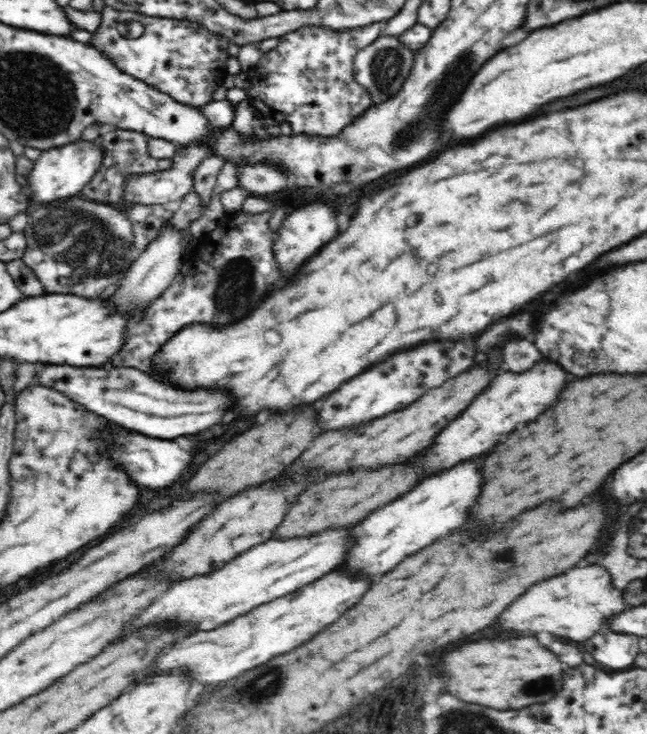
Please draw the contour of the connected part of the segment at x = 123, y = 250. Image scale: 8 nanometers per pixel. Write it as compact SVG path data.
M78 195L50 204L31 206L27 213L27 225L23 230L26 250L21 257L35 276L42 282L46 293L74 293L82 297L103 296L114 293L122 285L125 274L138 255L134 247L133 221L129 216L105 203L82 200Z

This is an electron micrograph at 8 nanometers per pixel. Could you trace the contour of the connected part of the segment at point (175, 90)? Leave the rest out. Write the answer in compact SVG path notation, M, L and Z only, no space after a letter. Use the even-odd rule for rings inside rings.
M113 6L104 7L100 13L98 28L91 34L90 45L97 48L101 53L111 56L113 64L127 75L142 80L150 86L169 94L182 104L202 107L213 100L214 90L224 82L228 76L228 46L229 39L220 34L210 32L205 25L197 21L178 20L170 17L148 16L137 10L121 10ZM122 22L140 22L144 27L143 34L138 38L128 38L120 35L118 24Z

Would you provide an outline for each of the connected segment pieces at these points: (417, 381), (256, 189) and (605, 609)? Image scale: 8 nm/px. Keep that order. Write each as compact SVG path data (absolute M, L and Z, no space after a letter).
M432 342L402 351L398 356L392 356L392 360L388 360L386 364L370 368L370 372L348 380L346 384L342 384L342 388L332 392L318 410L318 422L324 430L342 431L356 427L358 422L368 423L390 412L402 410L430 389L442 386L442 382L454 378L460 372L470 370L470 356L474 354L474 350L475 346L468 346L466 342Z
M258 163L254 164L253 167L244 167L239 168L238 174L238 187L242 188L242 190L246 190L252 195L262 196L265 194L274 194L276 190L282 190L282 188L286 188L286 176L282 174L282 172L274 172L274 166L267 166L267 163Z
M600 565L584 568L572 568L562 576L542 580L528 588L512 606L504 612L504 620L498 622L504 630L514 632L538 632L552 638L566 640L588 640L591 636L604 632L603 622L616 613L625 611L629 606L622 598L624 589L616 589L610 579L610 573Z

